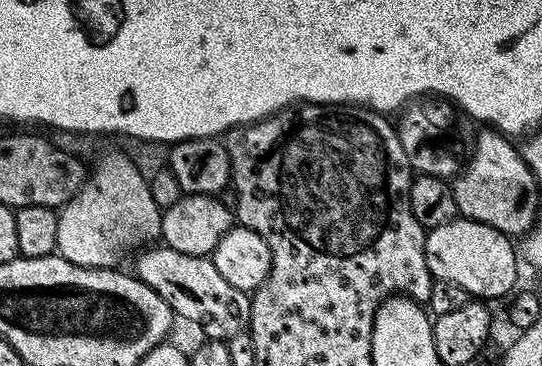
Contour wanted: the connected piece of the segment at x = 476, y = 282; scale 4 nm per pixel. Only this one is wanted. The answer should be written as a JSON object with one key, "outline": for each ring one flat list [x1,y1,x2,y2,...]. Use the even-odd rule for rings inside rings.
{"outline":[[458,217,432,228,426,234,427,265,434,279,455,281,455,285,463,285,471,297,494,301,505,294,508,296,518,286,519,251,513,248,513,243,510,236,499,233,499,229,491,229,491,225]]}

